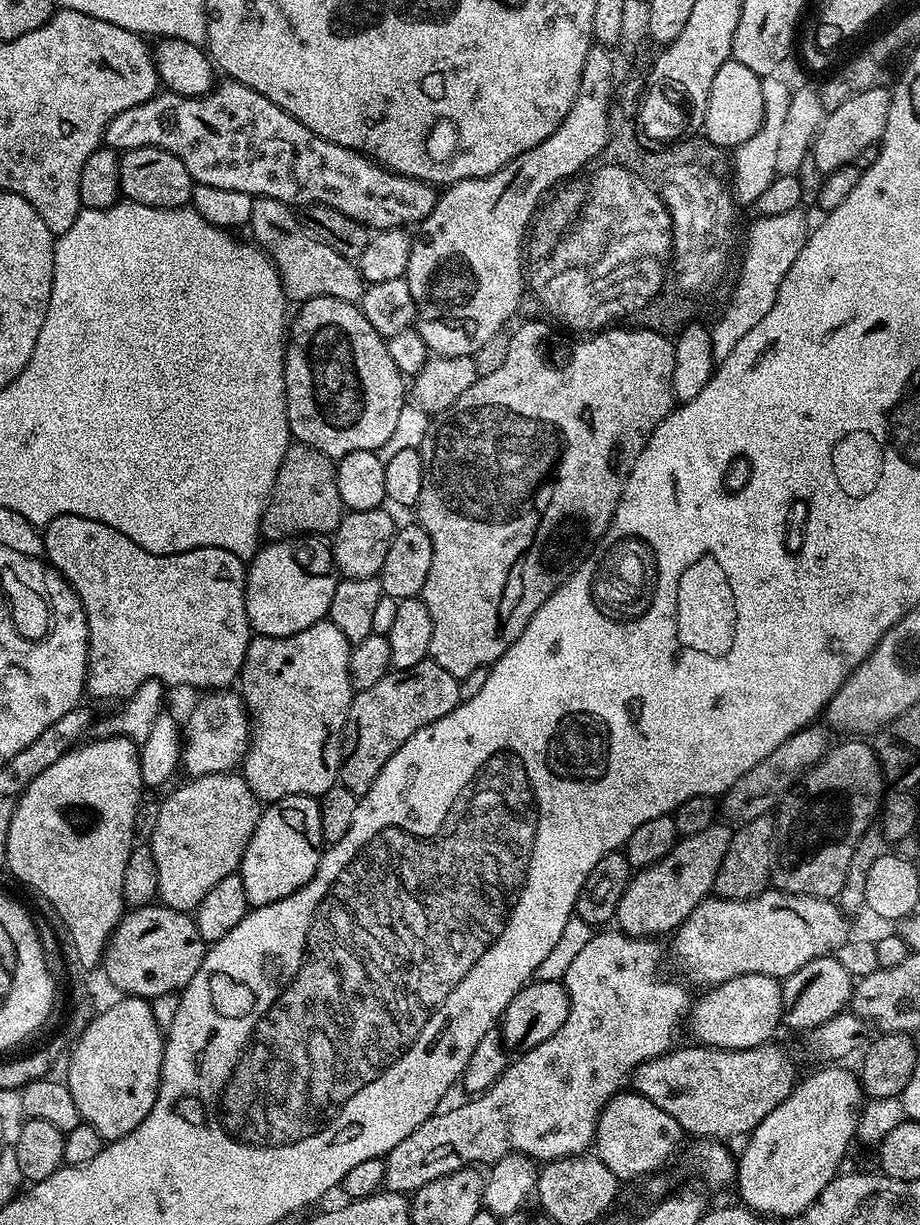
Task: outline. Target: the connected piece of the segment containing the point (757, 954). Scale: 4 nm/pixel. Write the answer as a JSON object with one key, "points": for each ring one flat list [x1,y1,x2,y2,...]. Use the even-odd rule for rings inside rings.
{"points":[[765,890,745,900,709,898,701,901,675,930,671,937,672,952,681,970,703,986,715,986,746,974,783,978,794,974,794,970,806,966,806,962,814,958,833,955,836,948,850,938,848,924,849,917,831,899,822,896,796,896,783,890]]}

